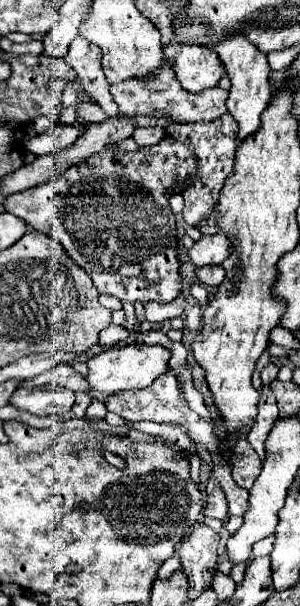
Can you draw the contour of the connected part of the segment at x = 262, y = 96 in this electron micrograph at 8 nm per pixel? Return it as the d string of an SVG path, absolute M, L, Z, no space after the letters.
M229 35L223 43L213 47L227 71L227 77L231 79L229 99L227 99L227 113L239 123L237 141L247 139L261 127L261 113L271 101L271 87L269 87L269 63L267 55L259 53L255 45L251 45L243 35Z

